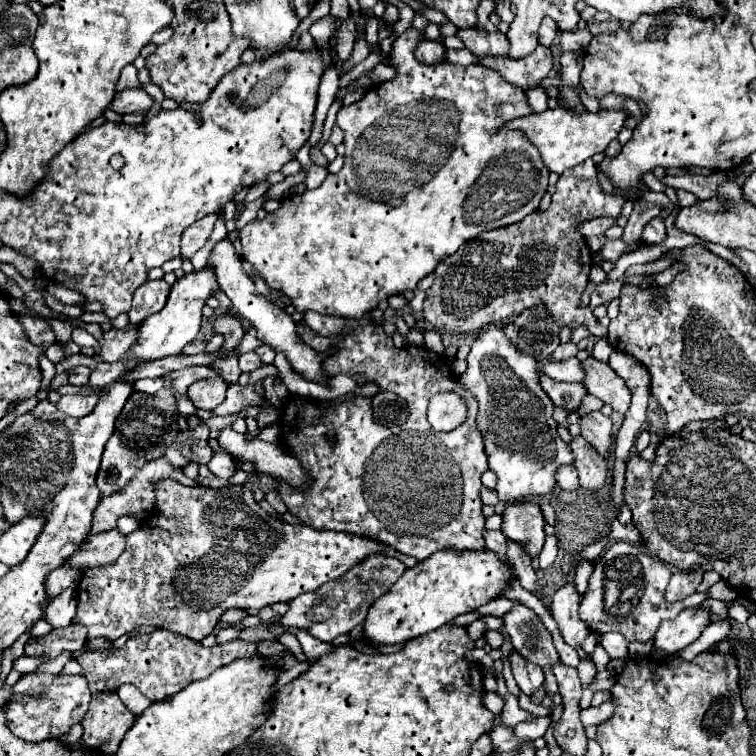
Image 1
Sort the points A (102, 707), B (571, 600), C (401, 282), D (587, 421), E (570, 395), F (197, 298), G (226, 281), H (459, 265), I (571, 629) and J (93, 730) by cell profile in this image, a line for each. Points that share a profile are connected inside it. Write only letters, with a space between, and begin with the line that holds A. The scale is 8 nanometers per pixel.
A J
B I
C
D
E
F
G
H

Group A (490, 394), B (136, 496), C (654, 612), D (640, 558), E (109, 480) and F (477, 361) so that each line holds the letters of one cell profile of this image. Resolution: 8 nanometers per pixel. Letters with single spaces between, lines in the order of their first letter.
A F
B
C D
E

